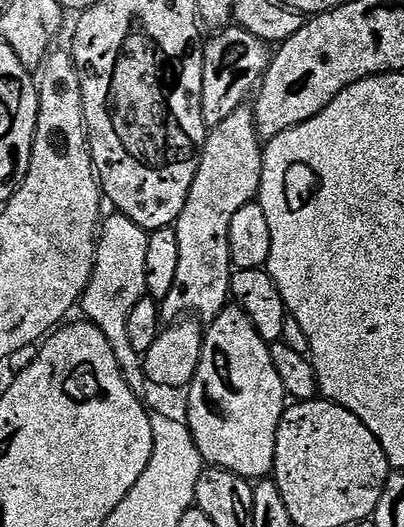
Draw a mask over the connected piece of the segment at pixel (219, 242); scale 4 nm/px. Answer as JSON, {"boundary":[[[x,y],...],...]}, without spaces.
{"boundary":[[[241,107],[234,111],[234,115],[230,115],[230,119],[222,119],[222,123],[209,128],[208,137],[198,154],[194,183],[188,192],[186,207],[182,207],[182,215],[174,226],[178,239],[178,273],[170,293],[159,302],[160,315],[165,322],[179,322],[191,315],[201,322],[210,323],[223,309],[228,308],[234,272],[230,255],[230,219],[234,219],[242,207],[257,200],[263,162],[262,138],[256,130],[256,114],[251,108]]]}

